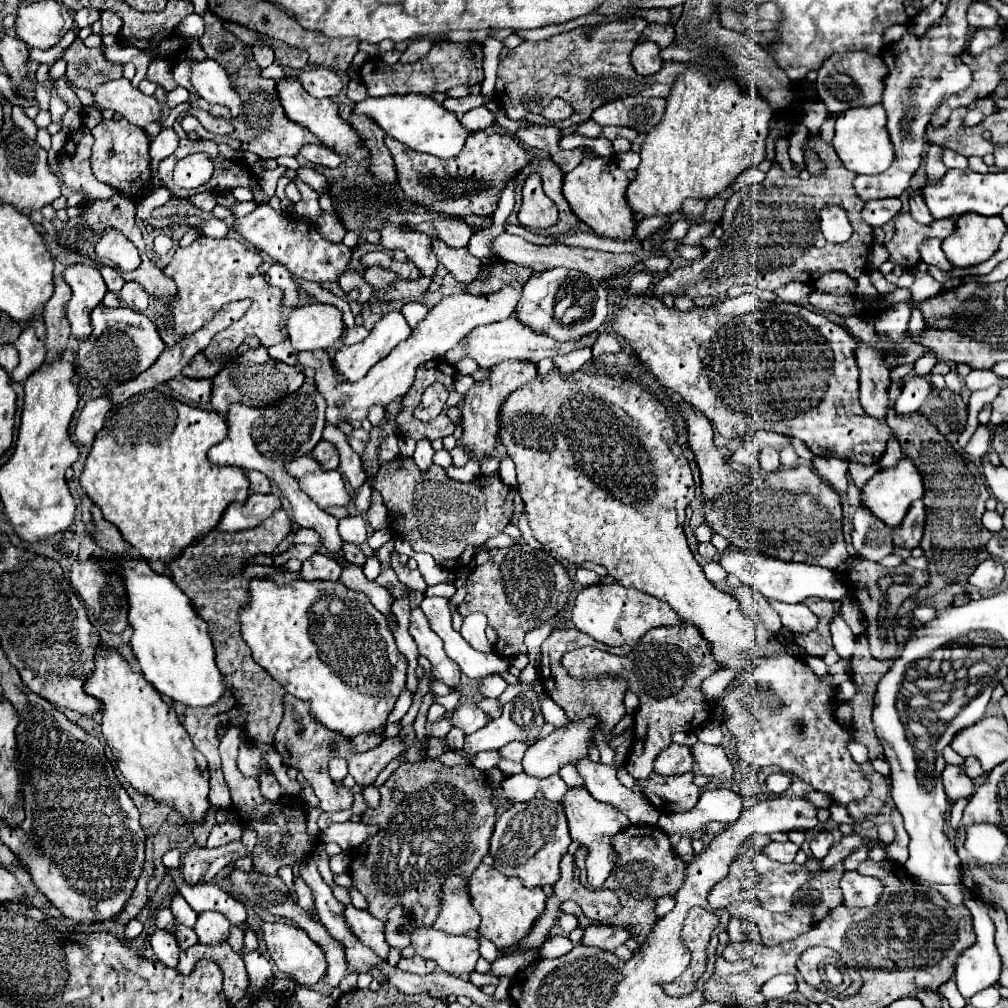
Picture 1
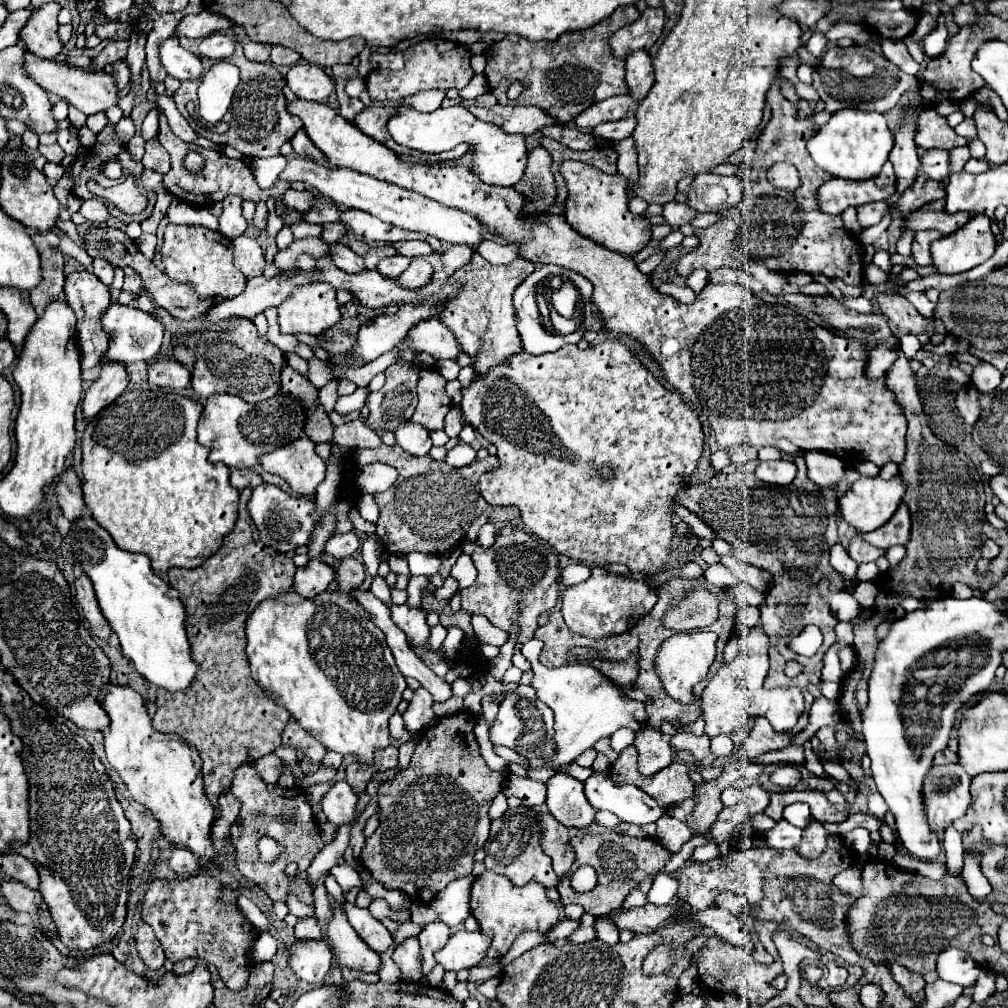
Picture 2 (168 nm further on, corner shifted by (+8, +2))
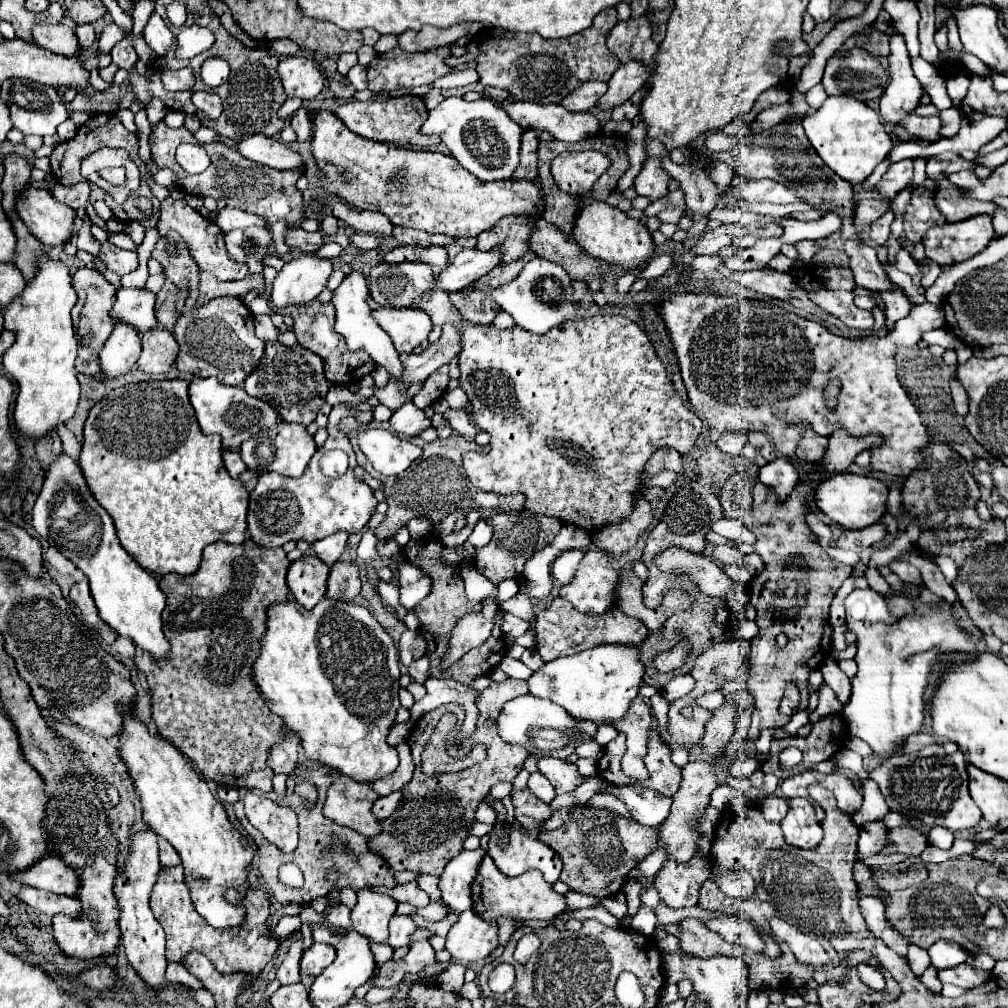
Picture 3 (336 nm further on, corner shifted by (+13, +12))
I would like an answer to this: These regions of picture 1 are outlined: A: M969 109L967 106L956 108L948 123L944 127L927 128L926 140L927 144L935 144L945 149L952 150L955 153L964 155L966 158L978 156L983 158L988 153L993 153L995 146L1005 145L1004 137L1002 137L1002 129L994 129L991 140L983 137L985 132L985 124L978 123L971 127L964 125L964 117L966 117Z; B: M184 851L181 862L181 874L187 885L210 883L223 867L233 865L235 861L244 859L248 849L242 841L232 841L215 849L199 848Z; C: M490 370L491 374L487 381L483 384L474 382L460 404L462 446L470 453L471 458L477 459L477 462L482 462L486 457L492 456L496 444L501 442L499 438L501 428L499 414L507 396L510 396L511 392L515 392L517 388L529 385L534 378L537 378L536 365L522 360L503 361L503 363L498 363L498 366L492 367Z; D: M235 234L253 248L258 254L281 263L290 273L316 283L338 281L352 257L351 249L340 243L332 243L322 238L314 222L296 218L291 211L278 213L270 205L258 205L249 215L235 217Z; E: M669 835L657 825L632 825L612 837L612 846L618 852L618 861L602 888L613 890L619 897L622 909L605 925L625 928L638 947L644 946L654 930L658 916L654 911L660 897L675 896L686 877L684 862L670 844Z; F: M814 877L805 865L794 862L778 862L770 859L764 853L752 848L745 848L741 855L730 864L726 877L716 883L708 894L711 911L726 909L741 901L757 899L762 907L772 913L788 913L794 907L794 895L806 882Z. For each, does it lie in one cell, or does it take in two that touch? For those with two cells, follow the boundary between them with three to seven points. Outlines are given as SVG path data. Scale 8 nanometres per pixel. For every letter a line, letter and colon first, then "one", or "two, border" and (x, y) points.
A: one
B: one
C: one
D: one
E: one
F: one

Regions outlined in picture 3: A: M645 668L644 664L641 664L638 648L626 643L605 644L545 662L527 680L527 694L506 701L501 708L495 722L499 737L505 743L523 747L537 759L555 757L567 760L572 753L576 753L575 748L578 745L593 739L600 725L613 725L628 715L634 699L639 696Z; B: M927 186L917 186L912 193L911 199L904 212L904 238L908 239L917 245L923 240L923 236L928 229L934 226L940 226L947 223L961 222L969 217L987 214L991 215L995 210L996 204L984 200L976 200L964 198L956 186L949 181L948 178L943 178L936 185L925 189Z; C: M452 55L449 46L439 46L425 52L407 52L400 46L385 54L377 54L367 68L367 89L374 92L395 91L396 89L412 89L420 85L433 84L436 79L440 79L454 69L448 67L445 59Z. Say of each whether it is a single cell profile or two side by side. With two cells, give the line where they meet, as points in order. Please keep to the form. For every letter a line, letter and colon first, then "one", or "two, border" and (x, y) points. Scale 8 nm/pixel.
A: two, border (528, 692), (548, 698), (561, 706), (578, 721), (590, 721), (597, 727)
B: two, border (934, 186), (934, 205), (946, 221)
C: one

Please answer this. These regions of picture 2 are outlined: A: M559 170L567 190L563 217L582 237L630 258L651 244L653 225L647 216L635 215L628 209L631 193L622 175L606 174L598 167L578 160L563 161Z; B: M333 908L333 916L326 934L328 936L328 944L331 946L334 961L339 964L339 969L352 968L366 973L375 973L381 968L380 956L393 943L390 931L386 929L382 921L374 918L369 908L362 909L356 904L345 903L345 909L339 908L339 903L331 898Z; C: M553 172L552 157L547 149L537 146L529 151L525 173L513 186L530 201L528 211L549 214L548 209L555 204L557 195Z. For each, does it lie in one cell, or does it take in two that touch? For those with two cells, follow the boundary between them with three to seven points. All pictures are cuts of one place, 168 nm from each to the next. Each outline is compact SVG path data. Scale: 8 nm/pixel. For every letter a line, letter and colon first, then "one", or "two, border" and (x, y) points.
A: one
B: two, border (344, 911), (345, 917), (357, 935), (377, 954)
C: one

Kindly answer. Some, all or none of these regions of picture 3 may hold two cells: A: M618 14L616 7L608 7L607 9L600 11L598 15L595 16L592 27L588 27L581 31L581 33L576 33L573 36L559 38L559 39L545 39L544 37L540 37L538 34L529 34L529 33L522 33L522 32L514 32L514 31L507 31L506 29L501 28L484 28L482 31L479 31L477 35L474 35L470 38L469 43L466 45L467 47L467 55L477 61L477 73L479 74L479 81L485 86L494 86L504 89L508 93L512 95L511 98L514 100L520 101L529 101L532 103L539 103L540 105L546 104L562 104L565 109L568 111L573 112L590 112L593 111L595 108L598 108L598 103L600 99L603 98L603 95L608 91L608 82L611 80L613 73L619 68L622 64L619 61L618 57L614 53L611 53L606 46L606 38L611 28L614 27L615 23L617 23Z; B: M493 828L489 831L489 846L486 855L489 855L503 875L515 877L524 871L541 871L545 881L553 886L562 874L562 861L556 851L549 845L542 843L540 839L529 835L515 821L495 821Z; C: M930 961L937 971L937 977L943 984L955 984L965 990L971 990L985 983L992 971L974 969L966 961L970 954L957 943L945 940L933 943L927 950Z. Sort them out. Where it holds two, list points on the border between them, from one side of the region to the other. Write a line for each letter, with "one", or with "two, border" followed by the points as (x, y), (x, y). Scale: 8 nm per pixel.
A: two, border (607, 82), (603, 80), (583, 82), (562, 103)
B: one
C: two, border (965, 962), (951, 966), (938, 970)

